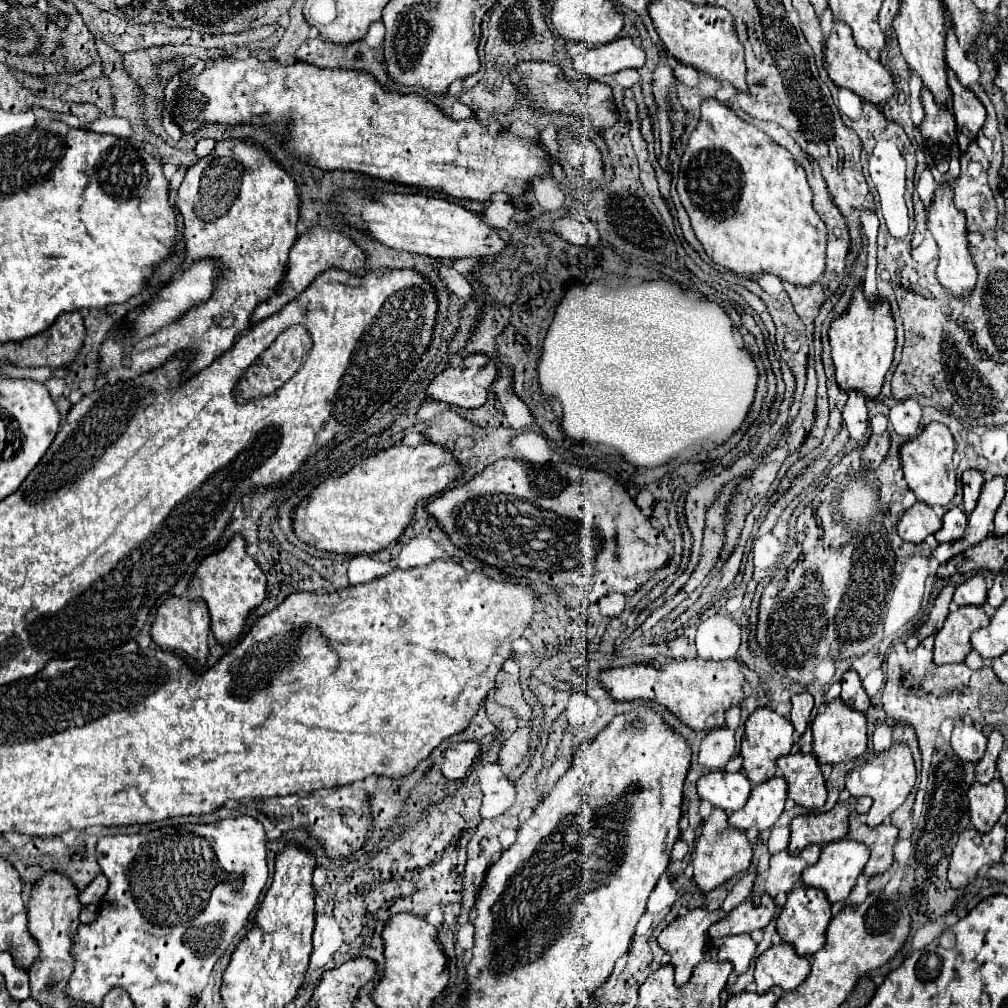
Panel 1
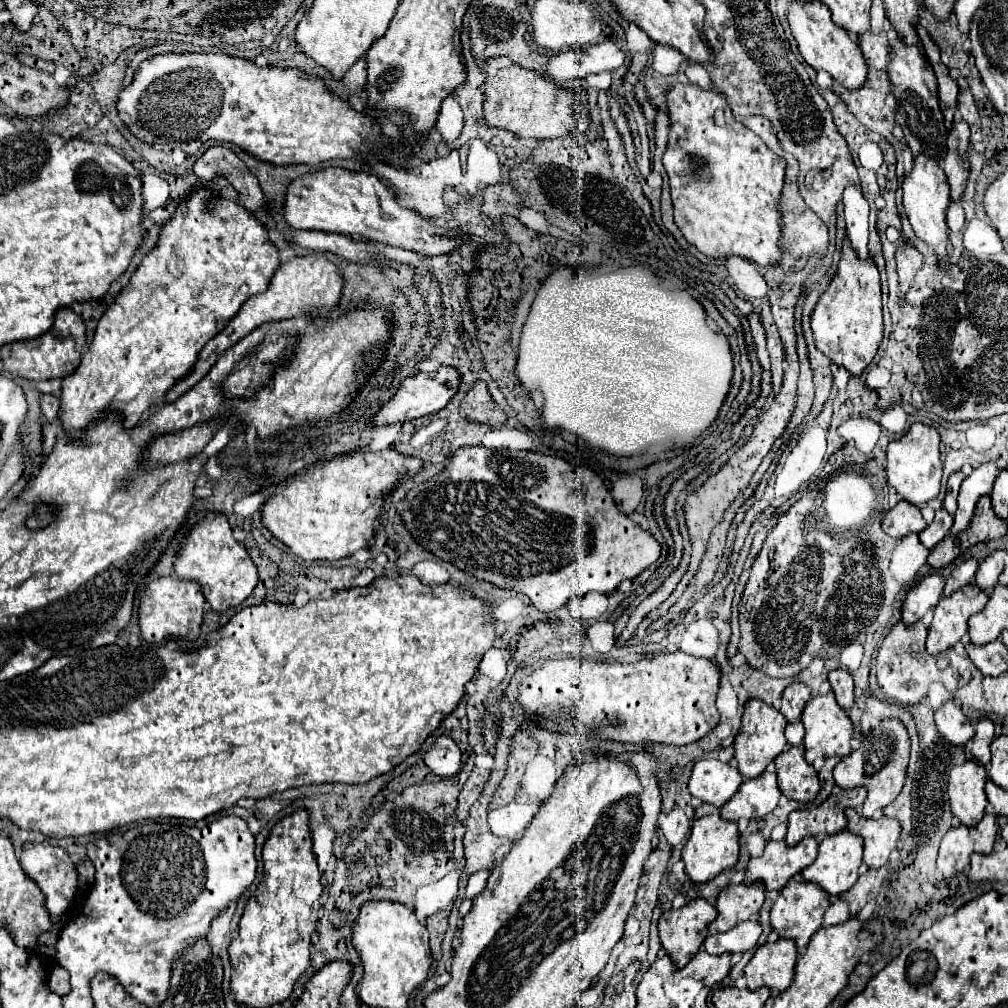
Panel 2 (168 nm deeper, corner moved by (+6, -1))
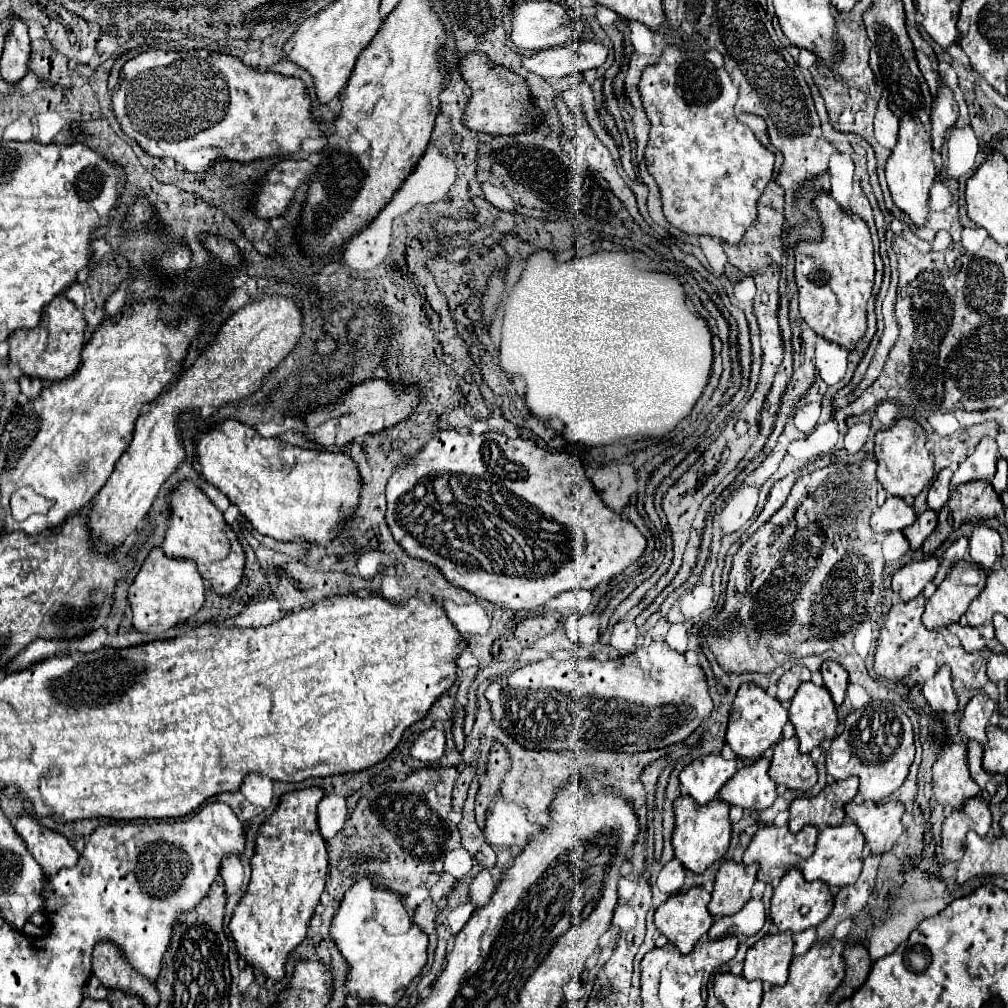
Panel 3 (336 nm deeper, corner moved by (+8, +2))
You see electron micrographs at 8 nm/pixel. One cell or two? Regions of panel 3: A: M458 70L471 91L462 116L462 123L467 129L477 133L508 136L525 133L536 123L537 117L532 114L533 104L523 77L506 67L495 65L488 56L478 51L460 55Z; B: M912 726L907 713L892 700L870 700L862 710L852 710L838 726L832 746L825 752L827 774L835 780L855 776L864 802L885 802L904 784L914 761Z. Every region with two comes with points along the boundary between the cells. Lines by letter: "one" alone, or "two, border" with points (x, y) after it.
A: one
B: one

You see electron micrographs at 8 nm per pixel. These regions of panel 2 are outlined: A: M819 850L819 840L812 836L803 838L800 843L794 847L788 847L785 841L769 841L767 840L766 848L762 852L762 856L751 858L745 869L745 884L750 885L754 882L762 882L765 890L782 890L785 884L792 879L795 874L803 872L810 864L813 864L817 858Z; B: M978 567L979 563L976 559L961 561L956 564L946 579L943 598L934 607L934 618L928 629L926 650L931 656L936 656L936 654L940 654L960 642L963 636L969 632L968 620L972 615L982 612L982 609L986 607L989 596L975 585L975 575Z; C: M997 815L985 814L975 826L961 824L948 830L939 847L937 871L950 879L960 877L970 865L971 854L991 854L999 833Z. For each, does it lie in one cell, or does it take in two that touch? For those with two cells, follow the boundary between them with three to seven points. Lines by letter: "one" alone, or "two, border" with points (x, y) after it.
A: one
B: two, border (974, 585), (964, 586), (943, 597)
C: one

